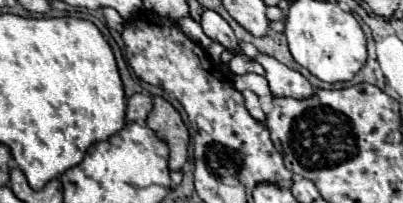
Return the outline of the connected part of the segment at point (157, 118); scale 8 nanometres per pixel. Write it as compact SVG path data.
M156 96L154 108L146 120L148 128L170 148L170 170L180 170L188 160L188 130L170 102Z

